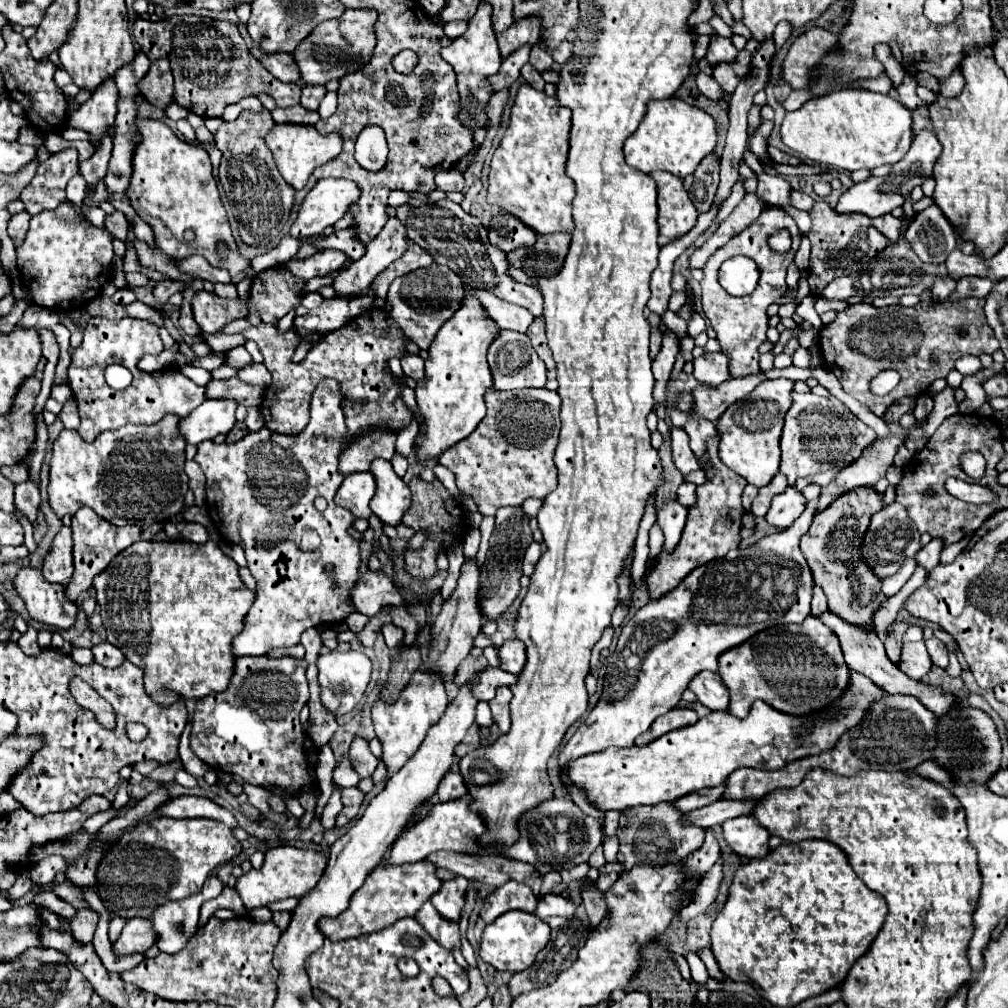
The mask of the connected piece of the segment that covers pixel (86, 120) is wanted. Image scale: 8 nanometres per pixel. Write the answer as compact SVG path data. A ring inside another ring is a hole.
M107 77L99 85L99 89L93 91L91 99L85 101L77 111L69 115L69 125L75 129L89 131L91 143L97 145L97 141L107 133L107 129L115 121L117 99L119 99L119 93L115 89L115 81L113 77Z

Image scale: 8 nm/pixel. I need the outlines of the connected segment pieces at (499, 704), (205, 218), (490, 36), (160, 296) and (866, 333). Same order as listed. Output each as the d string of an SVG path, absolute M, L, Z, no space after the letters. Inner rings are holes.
M497 687L497 695L493 701L489 701L493 721L499 725L499 729L505 733L511 725L509 721L509 701L511 701L511 689L509 687Z
M141 119L137 121L141 141L133 151L133 175L131 183L125 189L125 195L131 199L133 209L147 221L155 231L157 247L171 257L203 255L213 267L229 271L229 275L241 275L249 261L239 253L233 238L231 227L225 213L225 207L219 199L219 191L211 173L209 155L203 147L181 141L169 125L161 121ZM191 233L191 239L187 237ZM224 240L231 253L225 261L219 259L215 243Z
M479 3L477 13L467 21L467 31L453 39L451 45L441 49L441 57L453 65L455 73L457 73L457 87L459 87L459 95L461 95L461 111L459 117L463 117L463 121L467 121L467 117L475 117L475 127L485 127L485 111L483 107L487 105L491 93L489 83L485 81L489 75L495 75L499 71L501 65L501 57L499 57L499 47L497 47L497 39L491 27L491 5L487 3Z
M165 279L165 281L159 281L159 283L153 287L153 297L155 297L159 303L167 303L167 299L169 299L175 291L183 291L183 289L185 289L185 283L183 283L183 281Z
M975 297L963 301L919 301L911 309L901 305L851 305L837 313L837 319L819 331L823 367L837 375L847 395L855 397L877 417L883 417L893 401L905 395L921 395L935 379L947 377L959 357L981 353L991 355L999 349L999 341L985 321L983 305L985 299ZM883 369L895 369L901 375L901 381L889 395L881 397L871 391L871 381Z

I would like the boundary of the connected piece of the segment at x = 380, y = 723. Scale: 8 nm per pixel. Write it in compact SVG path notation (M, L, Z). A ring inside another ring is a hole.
M417 669L411 675L411 681L403 687L401 695L387 703L381 697L377 697L371 705L371 719L375 725L377 739L383 745L383 761L389 769L389 777L399 771L407 759L419 749L423 737L427 731L441 719L441 715L447 709L447 693L445 693L445 683L439 673L431 673L425 669Z

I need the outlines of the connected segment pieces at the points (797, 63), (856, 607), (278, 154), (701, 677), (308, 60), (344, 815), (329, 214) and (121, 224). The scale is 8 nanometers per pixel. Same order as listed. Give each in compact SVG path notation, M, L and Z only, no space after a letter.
M813 27L801 33L789 47L781 65L781 79L793 89L809 85L809 69L815 69L829 49L837 45L837 35L827 29Z
M855 487L835 499L825 511L817 513L809 531L801 537L801 551L811 567L815 585L823 589L829 601L829 609L833 613L839 613L839 617L853 625L871 625L871 613L875 611L875 607L869 605L881 593L881 581L871 573L871 569L859 555L859 543L863 541L863 533L867 531L869 519L881 507L881 493L877 493L873 487Z
M277 123L265 137L267 147L271 149L275 163L283 175L283 179L293 189L303 189L309 175L315 167L335 159L343 151L343 137L339 133L321 135L313 125L295 125L295 123Z
M701 671L697 673L691 683L689 689L697 695L699 703L703 703L705 707L709 707L711 711L727 711L727 701L729 701L729 693L727 687L723 685L721 677L713 671Z
M345 9L341 17L317 25L291 53L299 67L301 81L305 85L325 85L331 79L345 77L347 73L357 69L363 61L367 61L375 45L373 23L375 23L373 9Z
M347 787L347 789L341 789L341 801L343 801L343 811L337 815L337 821L335 821L335 827L345 827L349 821L353 821L359 813L359 807L363 805L363 799L365 799L365 793L359 789L359 787Z
M319 179L317 185L303 199L299 213L297 213L297 219L291 225L289 235L295 239L303 239L303 237L323 233L325 227L335 225L347 213L349 205L355 203L357 199L359 199L359 187L353 181L349 181L349 179Z
M115 211L115 213L111 213L111 215L105 217L105 229L107 229L113 237L125 241L125 237L127 237L127 233L129 233L129 223L127 223L127 219L123 219L123 213Z

